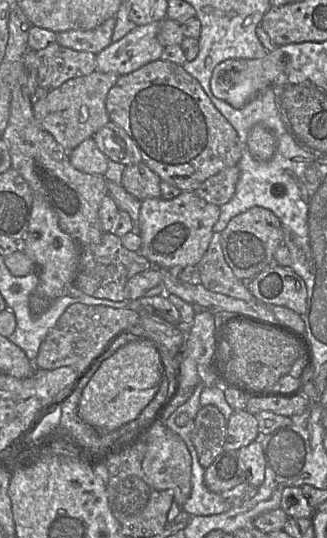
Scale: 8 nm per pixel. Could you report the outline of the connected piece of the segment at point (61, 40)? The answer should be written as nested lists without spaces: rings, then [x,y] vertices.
[[[114,16],[92,30],[69,30],[57,33],[56,43],[60,47],[97,55],[112,43],[115,23]]]

